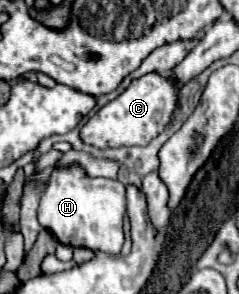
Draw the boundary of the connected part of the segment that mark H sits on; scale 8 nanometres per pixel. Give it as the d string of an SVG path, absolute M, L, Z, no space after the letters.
M56 168L48 178L48 188L42 194L38 220L50 230L58 242L70 246L84 246L90 250L102 250L108 254L118 254L124 244L124 184L118 180L90 178L80 168Z

